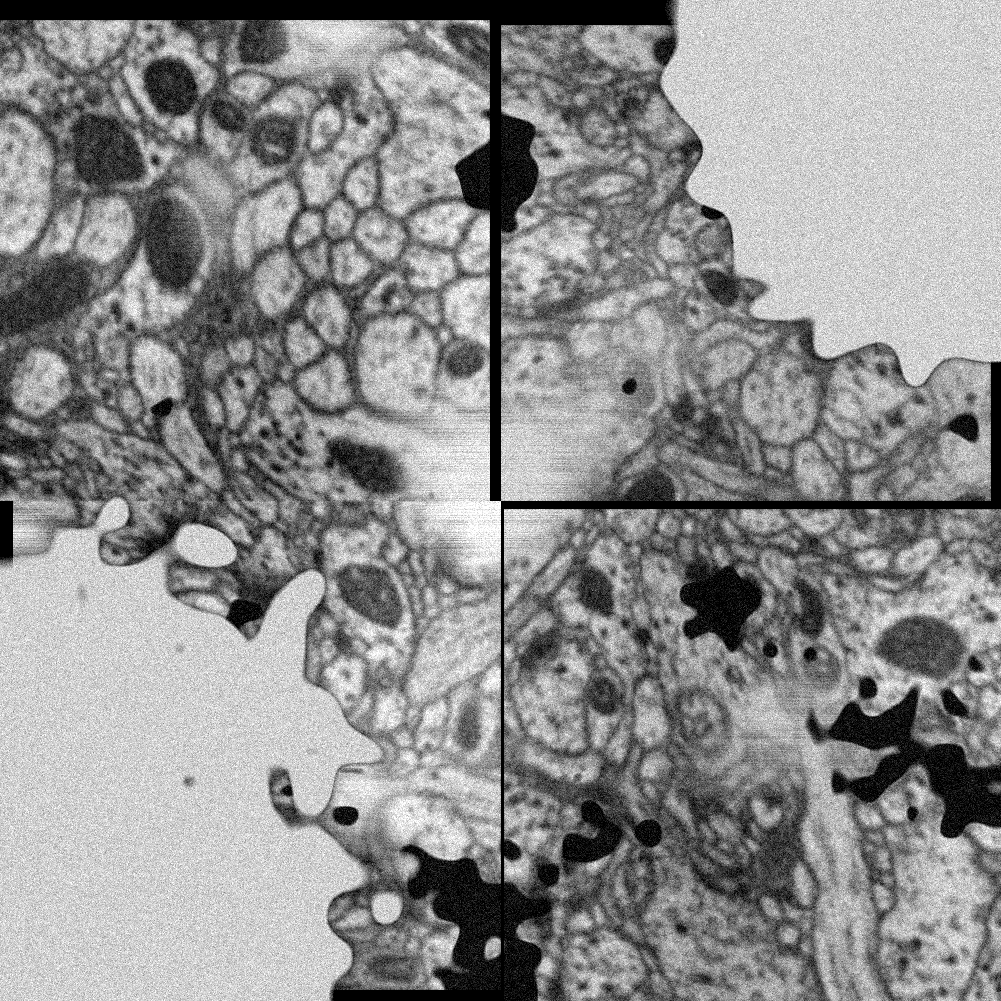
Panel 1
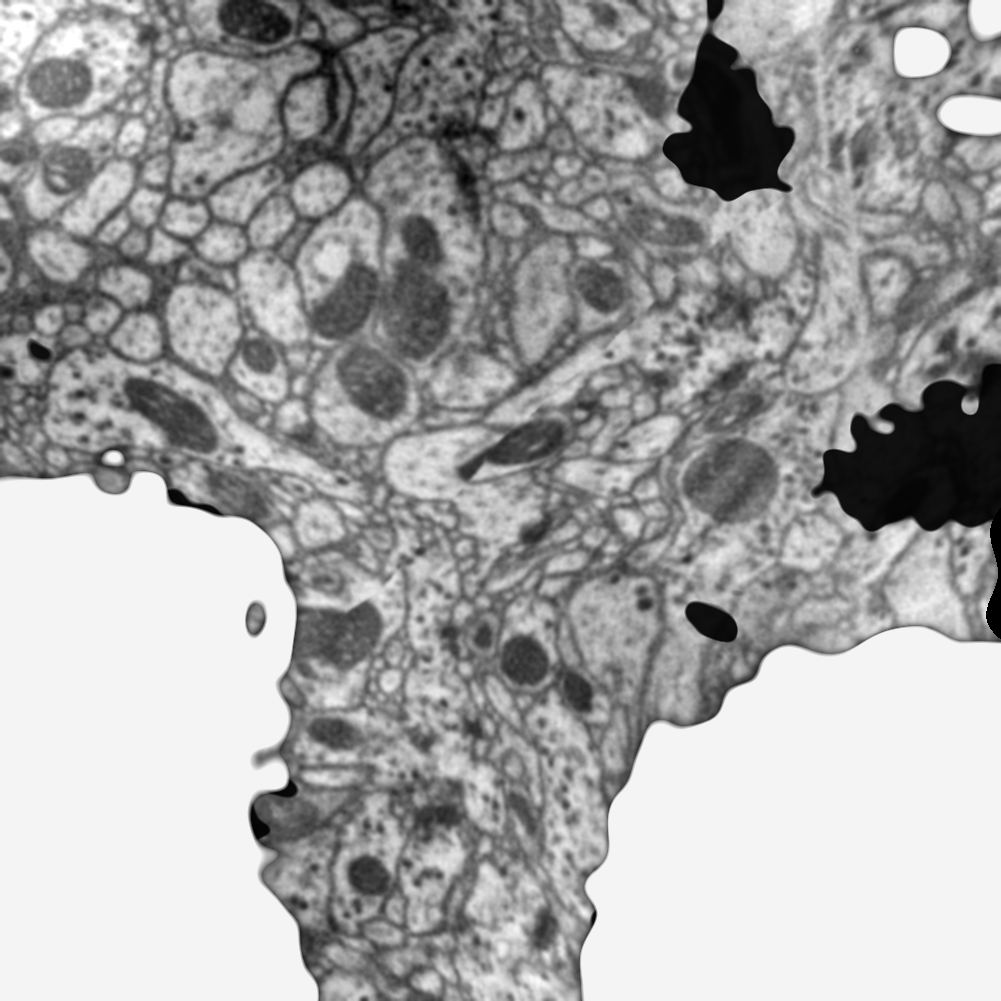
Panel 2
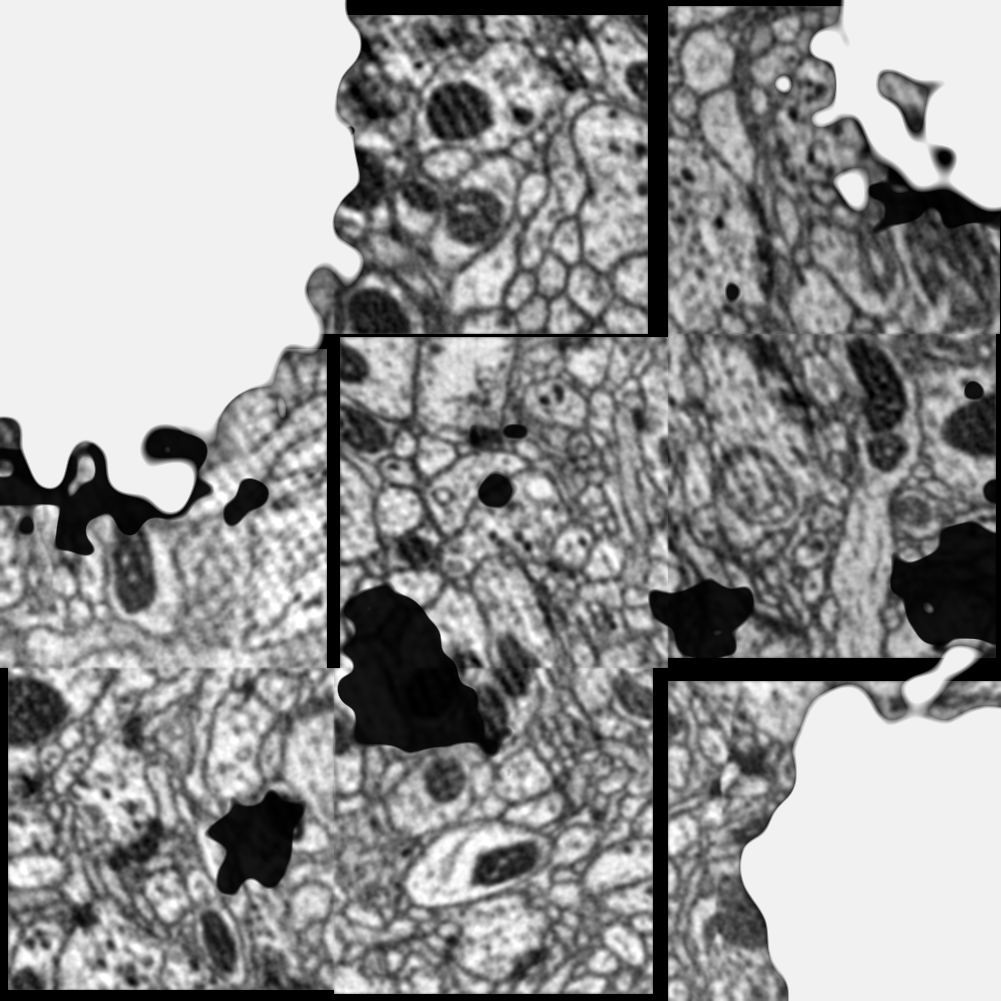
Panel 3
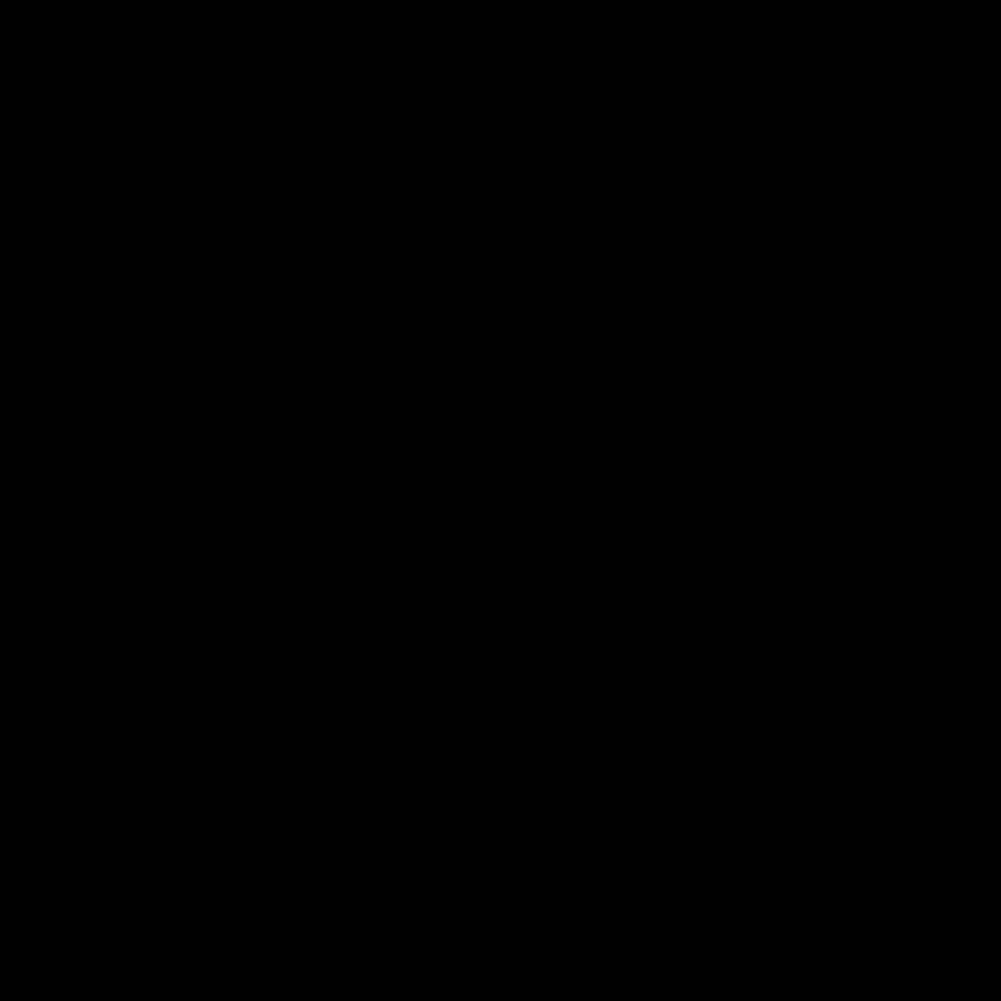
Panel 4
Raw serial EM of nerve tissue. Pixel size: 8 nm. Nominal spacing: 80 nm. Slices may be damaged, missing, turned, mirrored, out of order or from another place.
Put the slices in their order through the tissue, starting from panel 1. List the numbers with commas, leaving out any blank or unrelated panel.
1, 3, 2

